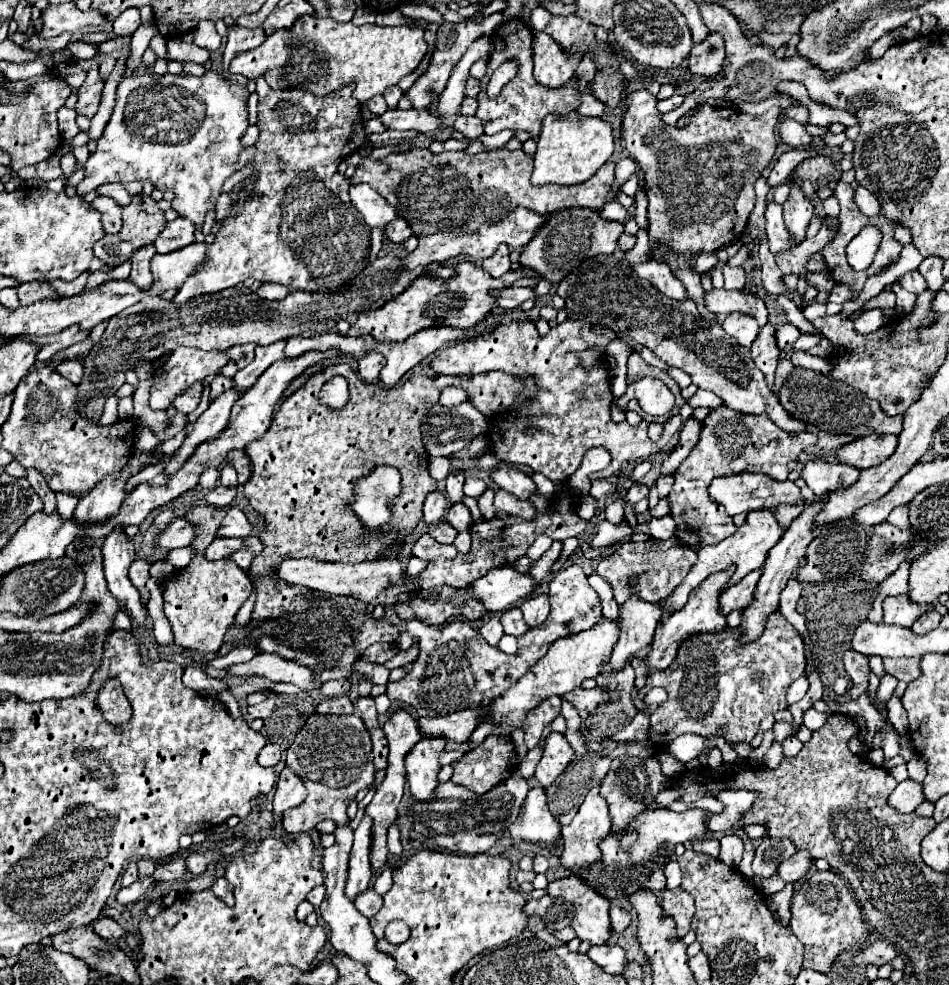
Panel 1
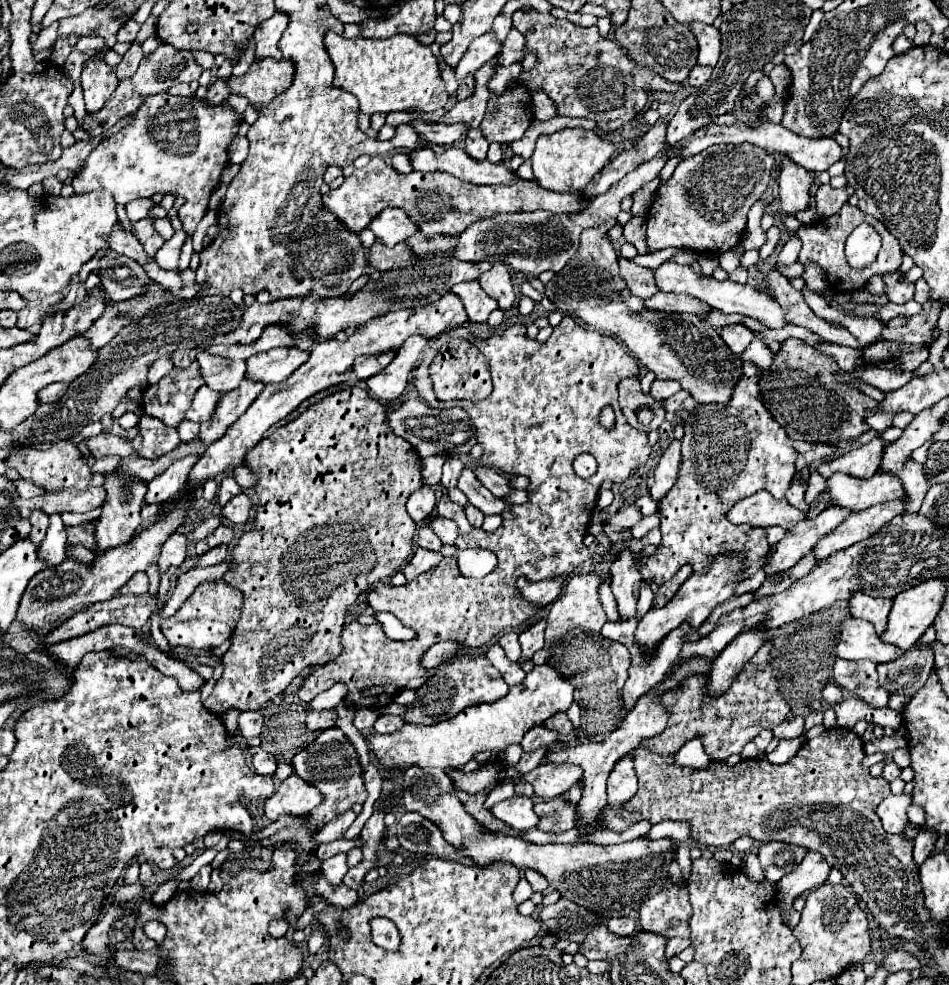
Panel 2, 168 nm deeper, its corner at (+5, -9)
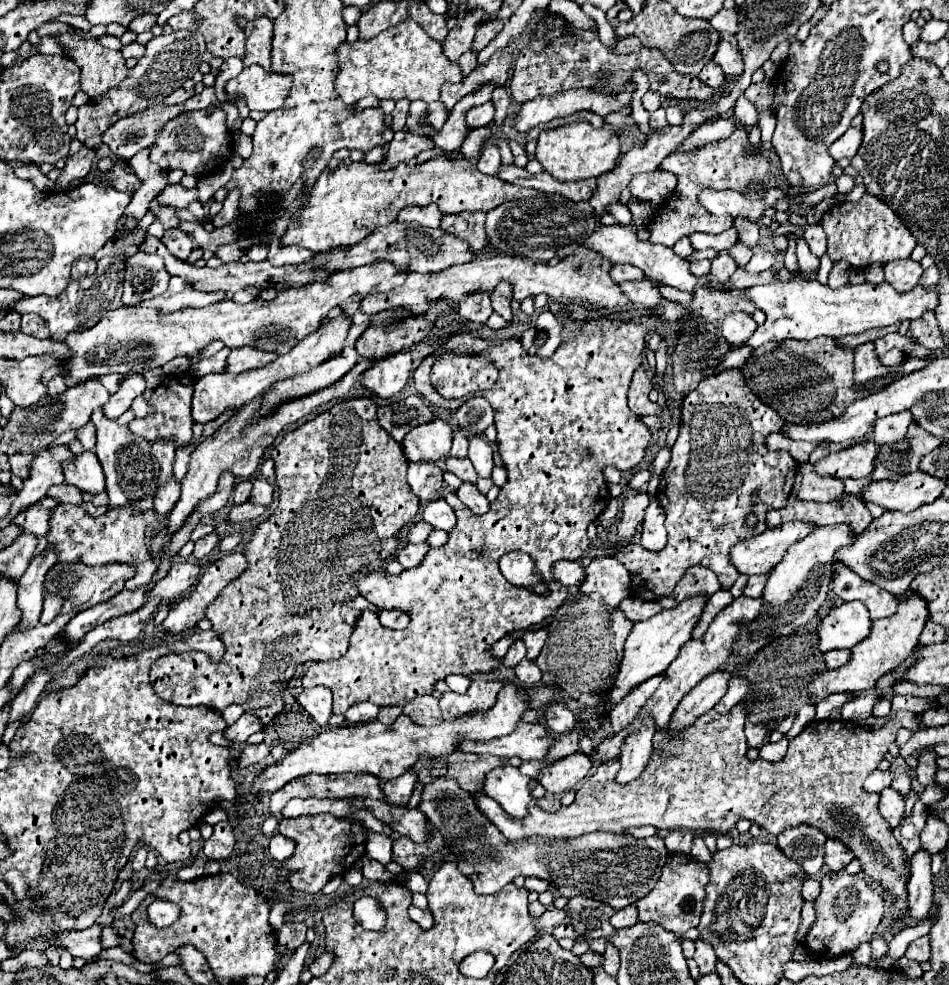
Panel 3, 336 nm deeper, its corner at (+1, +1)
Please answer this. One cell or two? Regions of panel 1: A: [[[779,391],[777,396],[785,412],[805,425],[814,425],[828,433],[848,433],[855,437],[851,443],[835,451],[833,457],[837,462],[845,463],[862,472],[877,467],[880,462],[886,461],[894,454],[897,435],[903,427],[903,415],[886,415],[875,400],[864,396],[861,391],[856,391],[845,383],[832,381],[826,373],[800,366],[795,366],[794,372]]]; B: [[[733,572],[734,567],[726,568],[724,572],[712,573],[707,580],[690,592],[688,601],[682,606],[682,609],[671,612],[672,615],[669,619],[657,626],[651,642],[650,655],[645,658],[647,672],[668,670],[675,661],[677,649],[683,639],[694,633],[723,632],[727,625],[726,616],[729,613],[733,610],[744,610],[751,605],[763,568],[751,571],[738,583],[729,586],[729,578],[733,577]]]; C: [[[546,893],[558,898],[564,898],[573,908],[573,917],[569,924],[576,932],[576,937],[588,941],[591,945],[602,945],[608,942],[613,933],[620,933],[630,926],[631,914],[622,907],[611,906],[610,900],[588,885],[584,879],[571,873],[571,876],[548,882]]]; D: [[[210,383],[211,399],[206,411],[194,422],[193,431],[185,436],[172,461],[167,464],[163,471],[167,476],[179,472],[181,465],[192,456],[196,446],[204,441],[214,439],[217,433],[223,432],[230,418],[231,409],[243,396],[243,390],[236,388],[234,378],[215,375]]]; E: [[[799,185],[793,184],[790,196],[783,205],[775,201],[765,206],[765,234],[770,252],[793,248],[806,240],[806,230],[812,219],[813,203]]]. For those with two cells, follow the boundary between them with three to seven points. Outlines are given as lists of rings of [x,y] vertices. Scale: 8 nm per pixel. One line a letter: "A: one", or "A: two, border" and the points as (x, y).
A: two, border (896, 436), (892, 433), (874, 432), (855, 438)
B: two, border (729, 586), (718, 598), (718, 606), (725, 616)
C: two, border (611, 906), (608, 909), (608, 917), (610, 929), (613, 932)
D: two, border (234, 386), (221, 391), (210, 401)
E: two, border (782, 205), (783, 223), (790, 239), (795, 244)

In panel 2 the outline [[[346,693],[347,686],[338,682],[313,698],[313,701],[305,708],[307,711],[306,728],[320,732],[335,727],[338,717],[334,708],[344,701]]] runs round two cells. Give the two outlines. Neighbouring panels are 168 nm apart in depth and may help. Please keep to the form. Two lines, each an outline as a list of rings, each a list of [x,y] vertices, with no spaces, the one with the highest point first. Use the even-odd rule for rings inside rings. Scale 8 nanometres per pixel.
[[[342,682],[333,684],[331,688],[328,688],[326,691],[321,692],[317,697],[313,698],[313,701],[310,702],[306,708],[310,710],[331,710],[336,708],[342,701],[344,701],[345,694],[347,693],[347,686]]]
[[[335,709],[331,710],[310,710],[307,711],[307,719],[305,720],[306,728],[310,731],[320,732],[335,727],[337,721],[337,712]]]

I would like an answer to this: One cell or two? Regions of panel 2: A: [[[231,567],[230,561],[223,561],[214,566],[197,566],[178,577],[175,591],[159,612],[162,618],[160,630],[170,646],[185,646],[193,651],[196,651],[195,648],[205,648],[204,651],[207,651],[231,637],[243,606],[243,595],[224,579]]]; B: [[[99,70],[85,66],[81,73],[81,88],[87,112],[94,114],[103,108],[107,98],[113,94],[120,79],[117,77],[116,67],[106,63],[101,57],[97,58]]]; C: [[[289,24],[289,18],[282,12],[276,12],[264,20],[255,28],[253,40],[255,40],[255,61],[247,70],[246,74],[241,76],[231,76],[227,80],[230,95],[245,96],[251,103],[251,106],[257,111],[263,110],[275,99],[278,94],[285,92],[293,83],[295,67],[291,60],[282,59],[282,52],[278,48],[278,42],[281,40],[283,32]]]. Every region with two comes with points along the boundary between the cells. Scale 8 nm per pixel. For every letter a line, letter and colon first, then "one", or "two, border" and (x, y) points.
A: two, border (223, 579), (203, 581), (172, 616), (162, 620)
B: one
C: two, border (282, 59), (265, 57), (254, 62)

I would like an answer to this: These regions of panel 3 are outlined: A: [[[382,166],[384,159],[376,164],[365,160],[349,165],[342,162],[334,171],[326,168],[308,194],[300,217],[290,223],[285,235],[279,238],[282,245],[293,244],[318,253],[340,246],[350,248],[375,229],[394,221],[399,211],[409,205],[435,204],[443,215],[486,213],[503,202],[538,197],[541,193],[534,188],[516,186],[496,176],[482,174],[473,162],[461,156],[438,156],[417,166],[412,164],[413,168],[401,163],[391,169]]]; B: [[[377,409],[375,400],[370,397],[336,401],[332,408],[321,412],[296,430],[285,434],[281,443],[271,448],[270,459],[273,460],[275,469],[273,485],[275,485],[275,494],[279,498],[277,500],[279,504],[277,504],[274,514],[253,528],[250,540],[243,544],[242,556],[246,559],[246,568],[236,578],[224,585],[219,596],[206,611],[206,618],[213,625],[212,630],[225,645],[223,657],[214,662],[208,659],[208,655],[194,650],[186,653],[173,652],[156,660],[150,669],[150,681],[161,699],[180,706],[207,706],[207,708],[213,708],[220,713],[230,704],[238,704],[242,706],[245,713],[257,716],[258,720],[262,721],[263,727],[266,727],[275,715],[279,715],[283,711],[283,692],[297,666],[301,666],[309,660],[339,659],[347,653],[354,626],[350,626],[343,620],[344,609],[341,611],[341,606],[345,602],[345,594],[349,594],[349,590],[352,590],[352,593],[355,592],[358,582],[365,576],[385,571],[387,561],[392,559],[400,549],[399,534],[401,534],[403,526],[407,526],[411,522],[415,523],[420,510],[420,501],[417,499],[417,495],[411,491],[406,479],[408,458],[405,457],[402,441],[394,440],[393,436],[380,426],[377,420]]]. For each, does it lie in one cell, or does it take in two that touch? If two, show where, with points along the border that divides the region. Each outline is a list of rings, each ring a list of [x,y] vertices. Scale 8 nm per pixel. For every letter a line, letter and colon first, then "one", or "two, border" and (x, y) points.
A: one
B: one

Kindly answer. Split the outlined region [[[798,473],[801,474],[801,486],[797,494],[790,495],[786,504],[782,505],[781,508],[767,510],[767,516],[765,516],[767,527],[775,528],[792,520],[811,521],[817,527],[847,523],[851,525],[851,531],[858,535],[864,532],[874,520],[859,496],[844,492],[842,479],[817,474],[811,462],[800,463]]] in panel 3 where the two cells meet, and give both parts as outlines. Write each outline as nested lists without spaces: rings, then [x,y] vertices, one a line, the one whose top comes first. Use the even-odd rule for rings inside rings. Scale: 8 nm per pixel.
[[[811,462],[800,463],[798,473],[801,474],[801,486],[795,494],[798,500],[827,503],[842,499],[845,493],[842,479],[817,474]]]
[[[844,493],[842,499],[820,503],[798,500],[790,495],[781,508],[770,508],[765,516],[766,526],[775,528],[792,520],[811,521],[819,526],[847,523],[855,535],[864,532],[874,520],[866,504],[855,494]]]

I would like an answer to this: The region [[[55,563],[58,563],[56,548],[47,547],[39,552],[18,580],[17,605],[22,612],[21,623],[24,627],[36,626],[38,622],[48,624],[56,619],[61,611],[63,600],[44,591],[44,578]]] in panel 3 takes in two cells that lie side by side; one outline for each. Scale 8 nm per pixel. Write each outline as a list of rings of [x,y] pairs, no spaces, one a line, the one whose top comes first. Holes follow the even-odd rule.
[[[47,547],[31,560],[18,580],[17,605],[22,612],[20,624],[24,627],[33,627],[40,622],[44,602],[44,578],[55,563],[58,563],[56,548]]]
[[[44,591],[43,609],[41,611],[40,621],[42,624],[48,624],[56,619],[61,611],[63,600],[54,594],[48,594]]]

